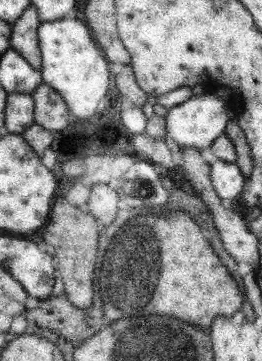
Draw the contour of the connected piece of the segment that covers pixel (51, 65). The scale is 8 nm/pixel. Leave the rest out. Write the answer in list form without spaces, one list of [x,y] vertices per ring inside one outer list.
[[[56,20],[40,22],[38,45],[41,51],[42,81],[62,96],[68,110],[76,118],[90,118],[98,102],[106,96],[108,90],[108,66],[100,56],[100,50],[88,36],[88,30],[78,20]]]

